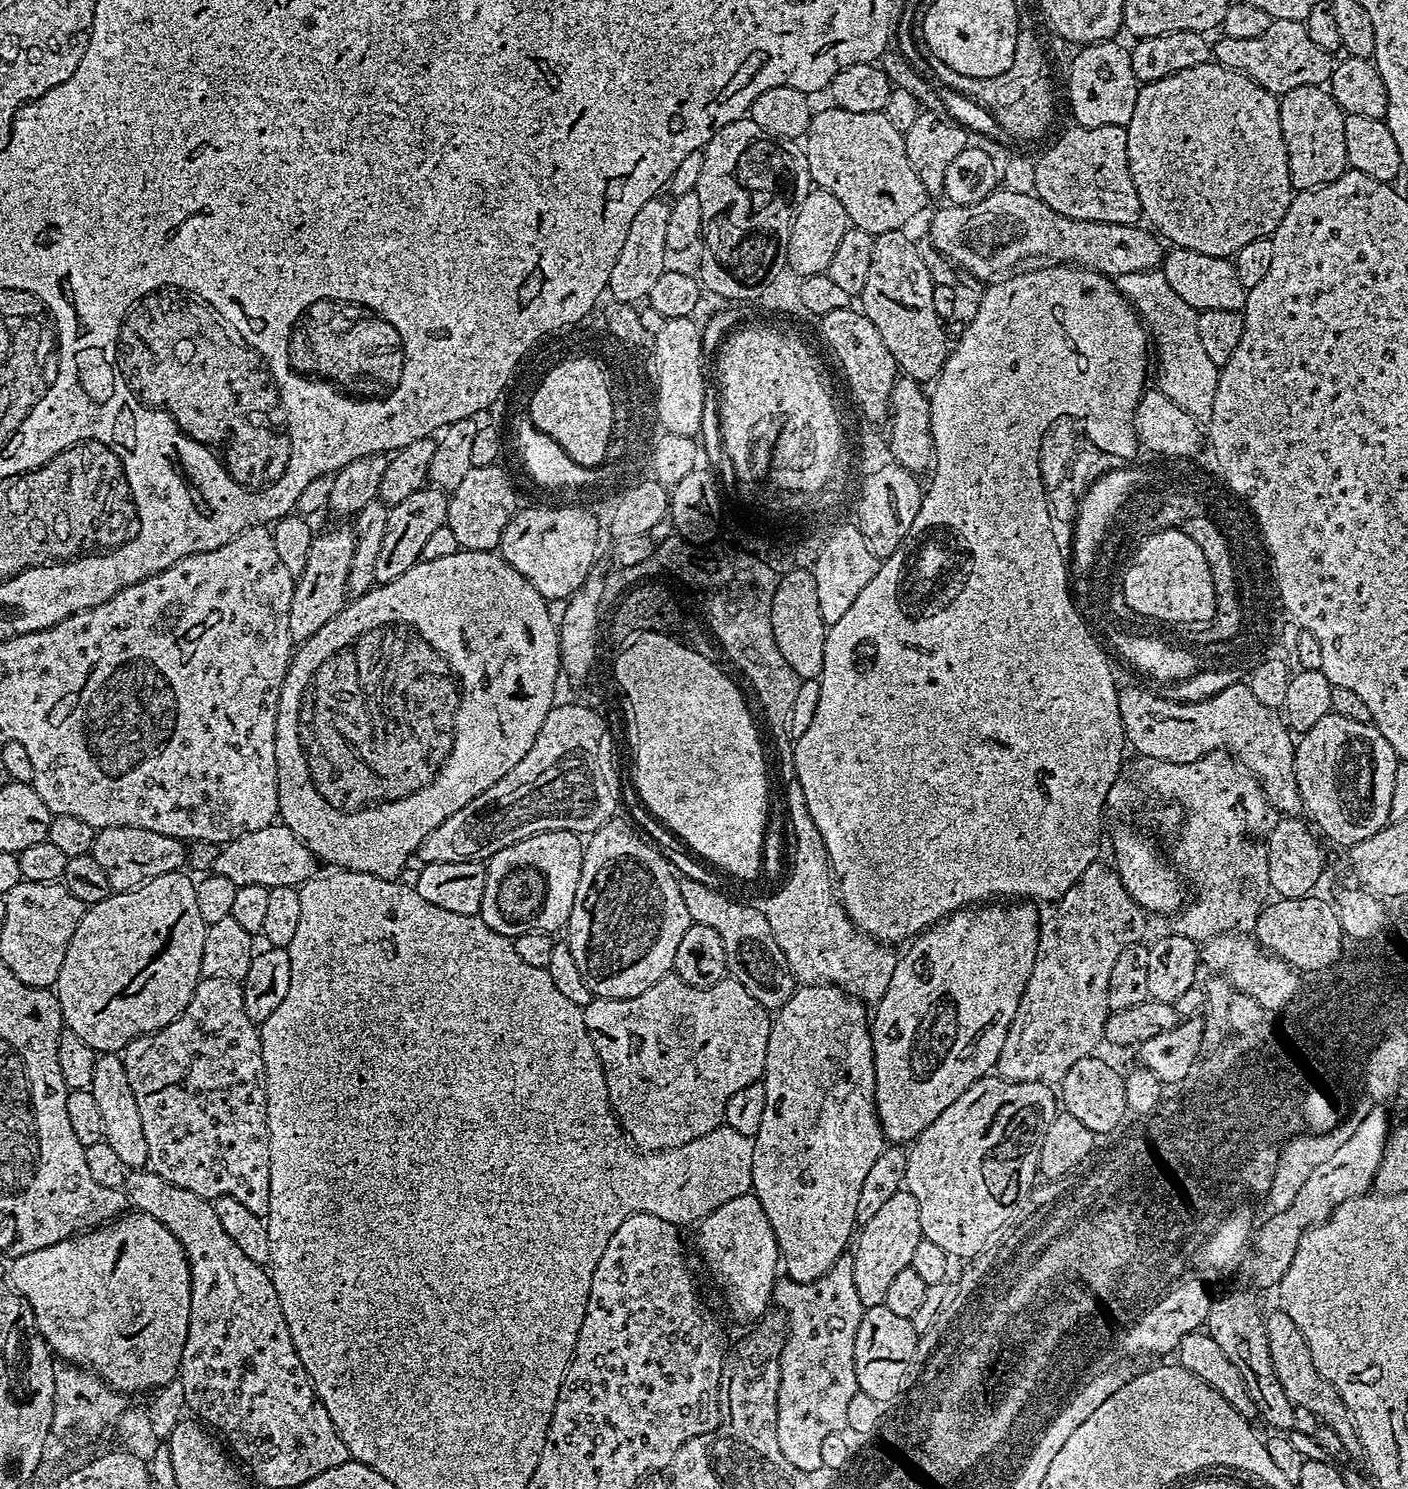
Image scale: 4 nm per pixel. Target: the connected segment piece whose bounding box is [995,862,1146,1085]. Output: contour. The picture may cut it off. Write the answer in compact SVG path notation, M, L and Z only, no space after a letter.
M1097 862L1086 866L1078 882L1074 882L1074 886L1070 886L1070 890L1055 901L1053 908L1056 909L1052 917L1049 920L1047 917L1040 925L1034 970L1030 970L1022 1002L1018 1002L1018 1010L1010 1022L1006 1042L1002 1042L1002 1054L995 1066L995 1071L1003 1080L1040 1080L1044 1084L1055 1085L1063 1080L1074 1062L1082 1062L1082 1058L1093 1055L1104 1040L1104 1027L1108 1021L1110 1009L1106 1002L1106 990L1110 986L1110 970L1126 946L1134 946L1145 939L1146 913L1130 896L1111 863Z

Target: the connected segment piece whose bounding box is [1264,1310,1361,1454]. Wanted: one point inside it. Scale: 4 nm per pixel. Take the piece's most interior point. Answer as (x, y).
(1294, 1365)

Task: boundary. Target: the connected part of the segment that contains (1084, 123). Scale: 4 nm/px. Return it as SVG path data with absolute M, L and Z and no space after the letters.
M1110 39L1083 45L1068 68L1068 104L1079 127L1127 126L1134 115L1141 83L1130 67L1129 49L1116 43Z

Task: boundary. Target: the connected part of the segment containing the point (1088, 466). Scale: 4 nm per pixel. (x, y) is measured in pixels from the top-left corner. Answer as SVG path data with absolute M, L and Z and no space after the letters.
M1060 419L1045 428L1039 444L1039 476L1042 478L1044 497L1047 500L1052 538L1066 542L1073 535L1072 521L1075 519L1080 501L1090 486L1102 475L1122 468L1121 457L1098 450L1088 436L1073 422Z

